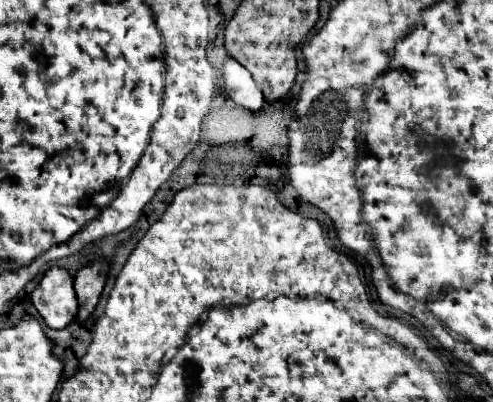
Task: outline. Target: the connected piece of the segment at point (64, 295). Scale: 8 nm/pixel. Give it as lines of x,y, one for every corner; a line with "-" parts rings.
50,267
32,293
32,303
52,329
64,329
78,315
74,277
62,267

